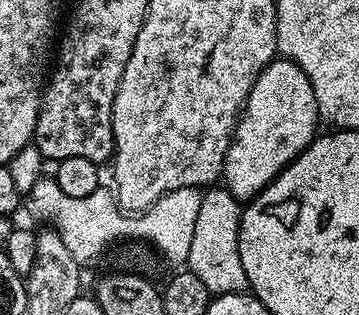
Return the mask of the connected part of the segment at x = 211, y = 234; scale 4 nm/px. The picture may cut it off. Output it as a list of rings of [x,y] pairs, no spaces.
[[[211,187],[203,193],[201,211],[193,230],[193,243],[189,246],[186,268],[213,295],[248,292],[245,267],[241,267],[239,250],[239,214],[241,203],[225,187]]]

